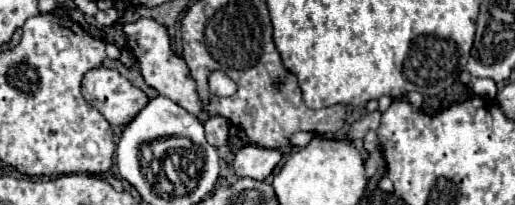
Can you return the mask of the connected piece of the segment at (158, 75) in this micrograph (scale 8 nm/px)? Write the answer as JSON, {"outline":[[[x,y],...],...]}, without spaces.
{"outline":[[[140,18],[134,24],[126,24],[124,26],[124,34],[128,38],[128,44],[130,44],[134,56],[140,62],[140,70],[142,70],[142,76],[144,76],[146,84],[152,86],[152,88],[156,88],[160,94],[166,94],[166,98],[174,100],[178,106],[182,106],[184,110],[188,110],[190,114],[198,116],[204,122],[206,120],[206,114],[204,114],[204,110],[202,110],[202,106],[198,102],[194,80],[188,78],[190,72],[188,72],[186,62],[182,58],[178,58],[178,56],[172,54],[170,38],[166,34],[166,28],[160,26],[160,24],[156,24],[154,20]]]}

